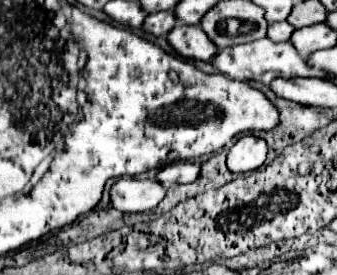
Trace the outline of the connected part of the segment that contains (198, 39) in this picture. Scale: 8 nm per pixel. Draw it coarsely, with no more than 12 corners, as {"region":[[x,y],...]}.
{"region":[[177,24],[169,44],[191,60],[213,60],[219,52],[201,26]]}

